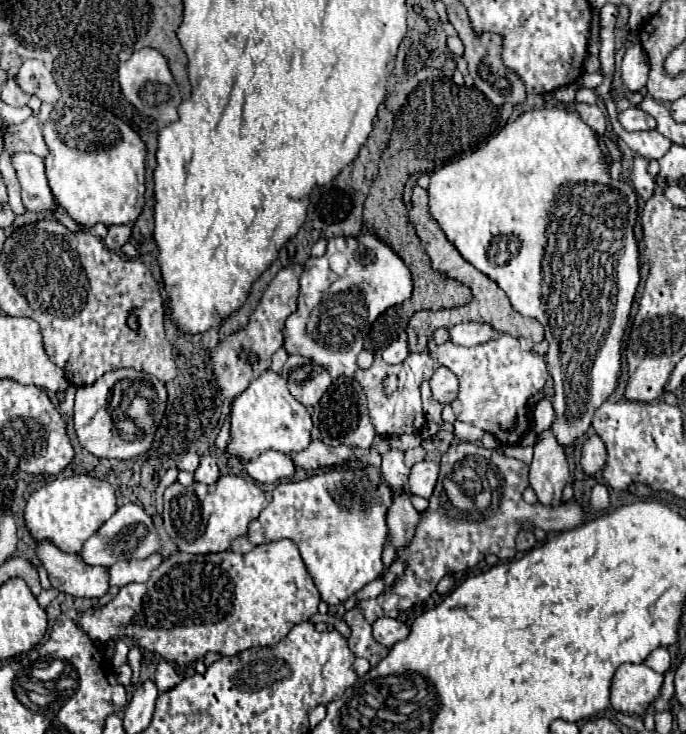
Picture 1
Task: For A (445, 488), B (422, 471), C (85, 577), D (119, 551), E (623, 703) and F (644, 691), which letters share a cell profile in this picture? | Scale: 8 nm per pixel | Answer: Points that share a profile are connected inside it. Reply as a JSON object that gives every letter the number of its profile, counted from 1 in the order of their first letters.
{"A":1,"B":2,"C":3,"D":4,"E":5,"F":5}

